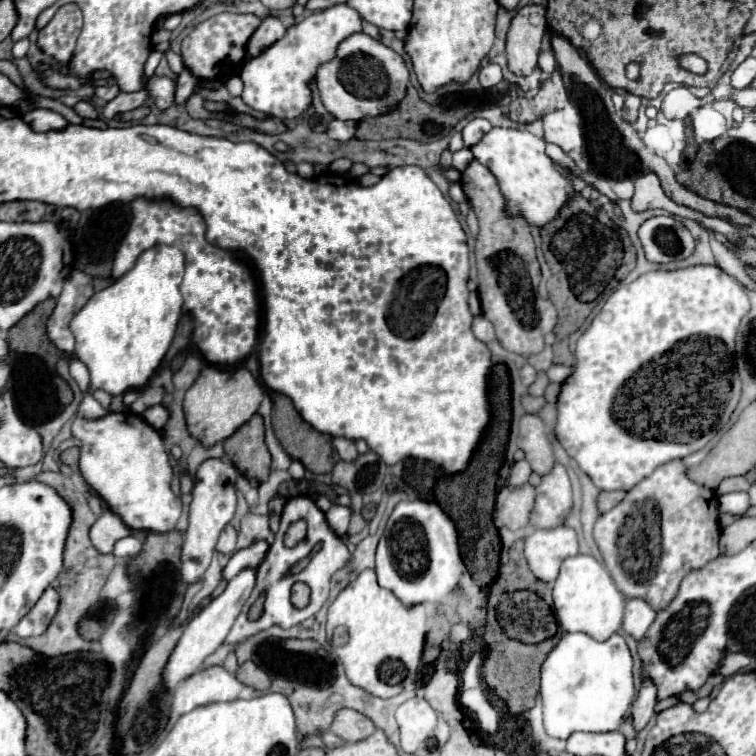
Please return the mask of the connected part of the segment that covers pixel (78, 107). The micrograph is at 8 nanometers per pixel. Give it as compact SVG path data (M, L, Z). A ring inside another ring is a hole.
M80 101L74 106L74 110L81 112L81 117L83 119L96 119L98 118L98 113L96 109L91 105L90 102Z

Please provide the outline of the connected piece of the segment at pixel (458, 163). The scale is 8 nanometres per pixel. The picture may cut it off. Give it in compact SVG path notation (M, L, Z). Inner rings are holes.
M462 148L462 150L458 150L458 152L454 152L454 160L452 160L452 166L456 168L456 170L464 170L470 162L474 160L474 156L472 156L472 152L468 150L468 148Z

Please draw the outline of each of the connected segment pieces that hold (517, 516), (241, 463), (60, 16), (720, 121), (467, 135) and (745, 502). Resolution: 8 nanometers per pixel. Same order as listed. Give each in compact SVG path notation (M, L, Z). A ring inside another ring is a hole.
M530 484L512 488L504 486L496 496L496 518L510 530L520 530L528 524L536 490Z
M254 414L228 442L224 452L236 466L236 470L250 482L266 482L270 474L270 452L264 442L262 416Z
M76 4L62 6L56 16L40 30L38 46L56 62L66 64L74 52L82 28L82 12Z
M710 104L692 112L692 124L694 124L694 136L698 144L712 142L724 136L728 130L726 118L718 110L714 110Z
M474 118L470 120L464 130L462 130L462 136L464 136L464 144L470 148L474 146L476 142L480 142L480 138L492 128L492 124L486 120L486 118Z
M732 492L718 496L718 510L720 514L732 514L732 516L746 516L746 510L750 508L750 498L746 492Z

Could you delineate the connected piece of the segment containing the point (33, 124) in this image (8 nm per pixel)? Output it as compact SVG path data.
M34 108L22 116L22 120L36 132L50 132L50 130L64 130L68 126L66 118L60 114L46 110L46 108Z

